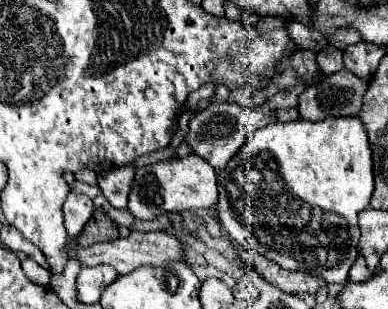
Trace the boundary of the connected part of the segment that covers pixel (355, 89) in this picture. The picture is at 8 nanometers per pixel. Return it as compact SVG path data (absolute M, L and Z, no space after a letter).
M341 69L333 75L325 75L319 83L311 85L311 89L307 87L299 95L297 109L307 121L357 115L365 91L367 81L361 81L347 69Z

